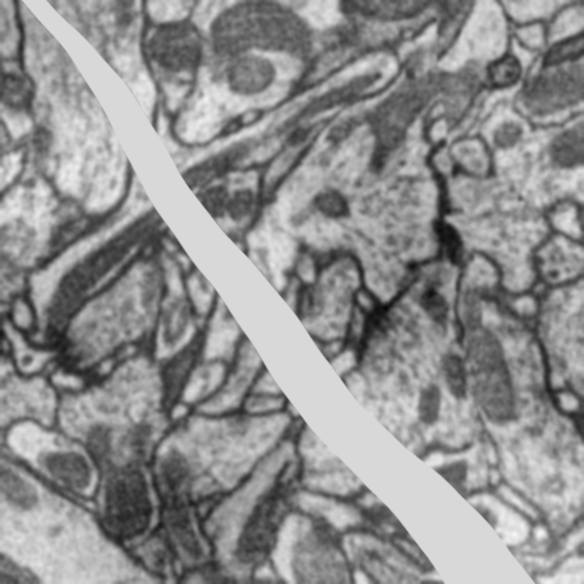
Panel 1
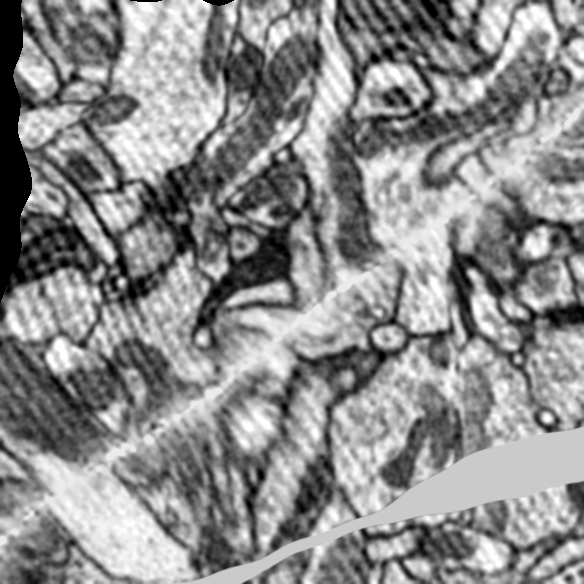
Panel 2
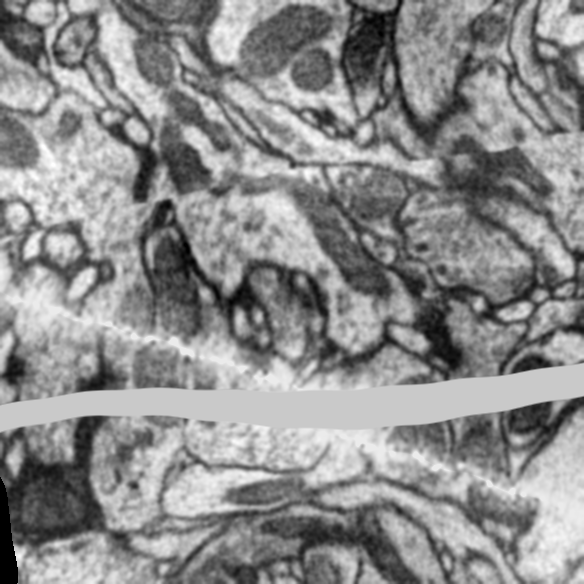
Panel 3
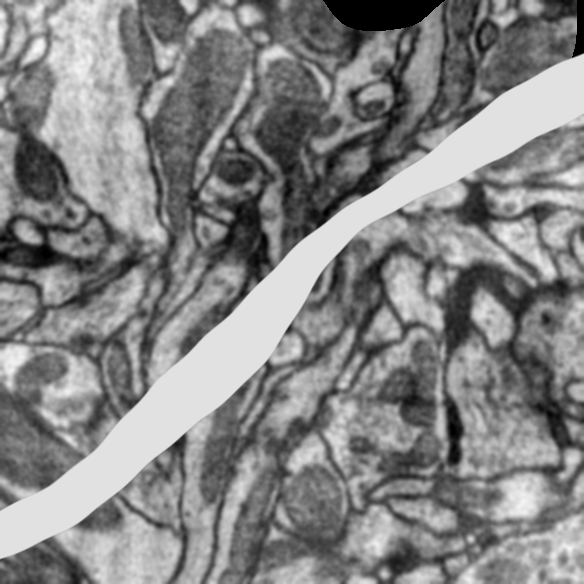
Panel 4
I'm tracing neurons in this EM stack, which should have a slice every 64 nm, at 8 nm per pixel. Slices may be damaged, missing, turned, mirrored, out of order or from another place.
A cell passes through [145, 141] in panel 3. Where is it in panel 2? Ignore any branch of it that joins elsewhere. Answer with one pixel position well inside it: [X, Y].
[471, 171]

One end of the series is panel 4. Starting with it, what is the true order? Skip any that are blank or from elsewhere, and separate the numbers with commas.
4, 2, 1, 3

